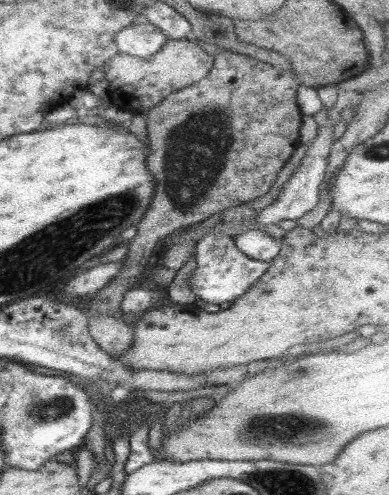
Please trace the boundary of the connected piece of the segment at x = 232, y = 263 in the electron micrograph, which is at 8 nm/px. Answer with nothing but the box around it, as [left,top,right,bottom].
[189,232,268,304]

